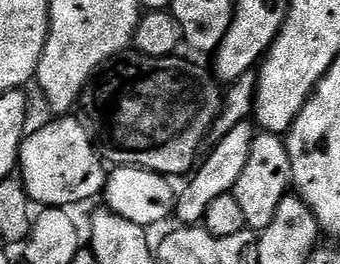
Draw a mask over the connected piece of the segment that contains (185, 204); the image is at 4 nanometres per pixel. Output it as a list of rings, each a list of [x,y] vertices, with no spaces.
[[[244,121],[236,124],[236,128],[232,128],[232,132],[228,132],[213,143],[215,146],[211,148],[210,155],[208,155],[208,150],[205,157],[201,159],[197,169],[189,175],[188,181],[190,183],[183,190],[181,187],[177,191],[173,217],[175,219],[179,218],[179,223],[182,226],[196,226],[201,224],[204,220],[204,212],[208,212],[209,206],[219,196],[224,196],[233,191],[236,180],[240,180],[240,176],[244,172],[244,167],[248,165],[248,156],[252,153],[252,140],[255,133],[255,127],[249,121]]]

